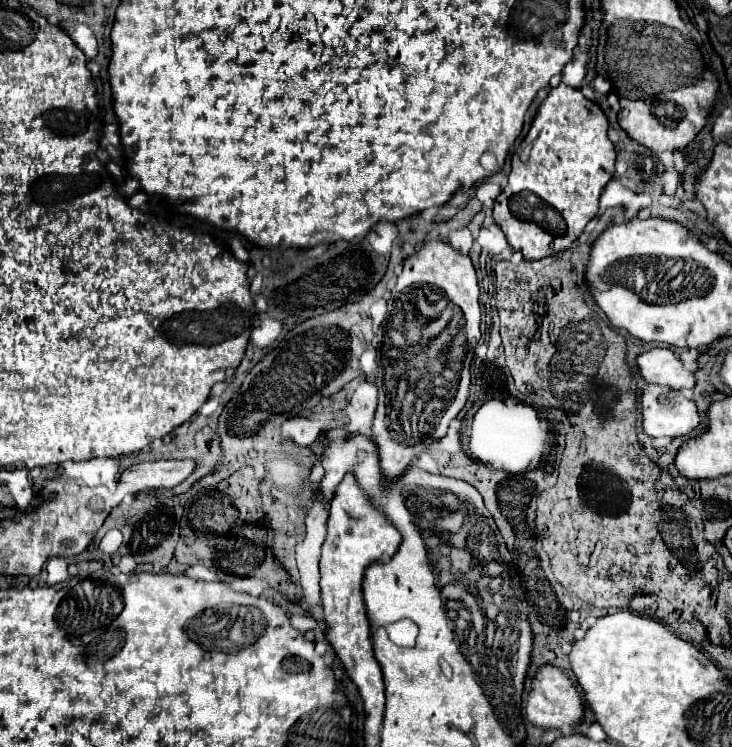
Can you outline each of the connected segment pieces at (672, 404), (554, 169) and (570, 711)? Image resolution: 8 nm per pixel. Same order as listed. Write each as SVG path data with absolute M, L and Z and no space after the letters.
M648 384L640 394L642 430L650 438L654 436L684 436L690 434L698 422L696 404L682 396L678 390Z
M564 82L552 88L546 100L540 104L530 132L518 146L516 156L512 156L508 184L496 198L492 212L494 222L502 228L510 246L520 250L526 260L540 260L568 248L582 234L584 226L598 216L598 198L614 174L616 160L614 144L608 140L606 132L608 120L600 106L588 100L578 88L566 86Z
M550 664L540 666L532 678L532 688L528 692L528 704L526 704L528 722L540 728L550 728L550 726L568 728L576 724L582 718L582 714L584 714L582 698L576 686L570 682L570 678L556 666L550 666Z

